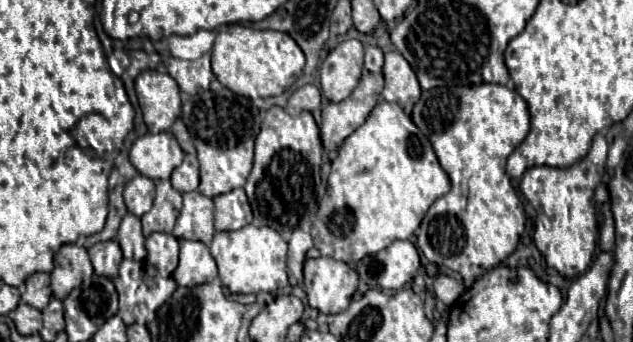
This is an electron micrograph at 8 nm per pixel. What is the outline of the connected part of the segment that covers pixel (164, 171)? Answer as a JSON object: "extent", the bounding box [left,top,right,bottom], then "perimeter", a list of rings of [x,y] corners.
{"extent":[129,131,185,181],"perimeter":[[[163,131],[157,135],[147,133],[139,137],[129,151],[133,167],[153,181],[169,179],[171,171],[179,167],[179,163],[183,161],[183,155],[185,153],[181,151],[171,131]]]}

